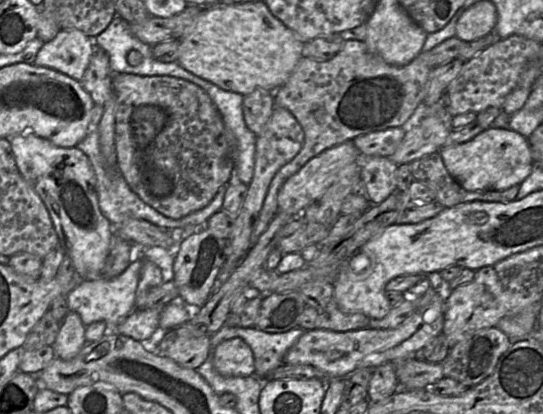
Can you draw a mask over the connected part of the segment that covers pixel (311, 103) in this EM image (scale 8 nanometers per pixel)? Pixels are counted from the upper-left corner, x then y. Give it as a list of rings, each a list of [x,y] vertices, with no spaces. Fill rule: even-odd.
[[[348,40],[328,61],[301,58],[287,81],[274,92],[274,104],[295,116],[304,131],[303,145],[299,153],[273,177],[251,235],[251,246],[276,216],[281,186],[311,158],[359,136],[409,126],[409,119],[424,100],[433,69],[428,63],[429,55],[430,51],[421,52],[407,65],[395,66],[372,54],[363,41]]]

